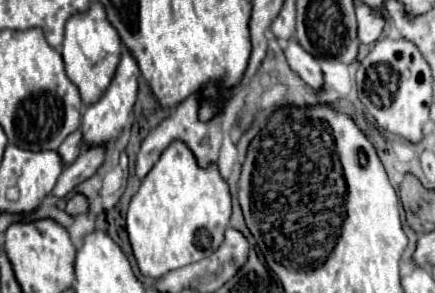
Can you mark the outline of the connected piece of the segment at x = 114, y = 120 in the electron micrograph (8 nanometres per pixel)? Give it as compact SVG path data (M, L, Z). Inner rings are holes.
M122 50L122 60L118 64L118 70L116 70L108 90L102 94L102 98L96 104L88 106L88 110L82 116L80 132L84 134L84 146L88 146L88 142L114 142L120 136L120 132L128 124L128 116L136 102L138 76L140 76L140 70L138 70L136 60L132 58L132 54L128 50Z

